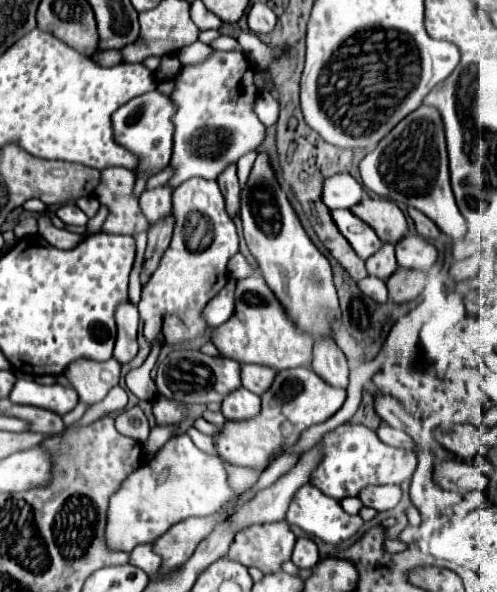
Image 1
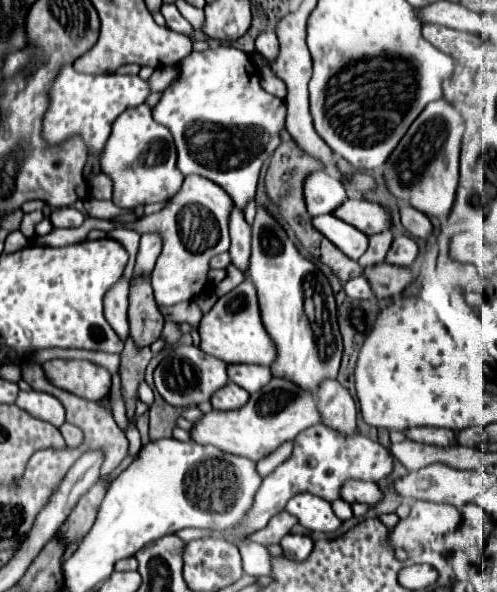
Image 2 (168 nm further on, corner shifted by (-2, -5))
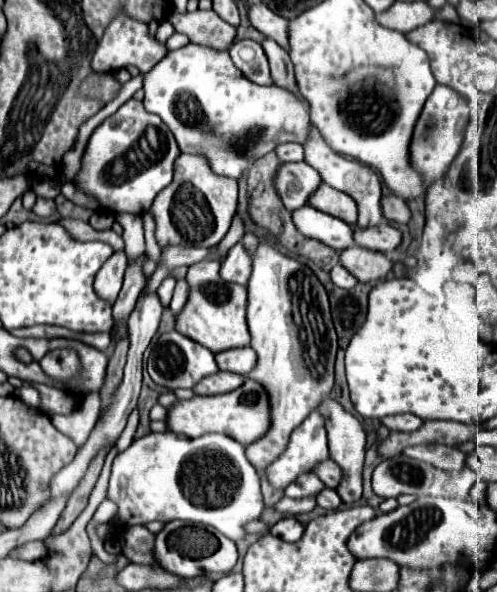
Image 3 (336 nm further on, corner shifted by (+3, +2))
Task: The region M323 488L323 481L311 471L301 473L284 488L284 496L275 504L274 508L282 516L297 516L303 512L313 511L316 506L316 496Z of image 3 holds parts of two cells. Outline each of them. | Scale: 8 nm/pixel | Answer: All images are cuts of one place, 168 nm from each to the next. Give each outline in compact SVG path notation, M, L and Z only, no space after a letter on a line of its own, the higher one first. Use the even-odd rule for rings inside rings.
M311 471L301 473L292 481L288 487L284 488L284 496L299 499L310 496L317 496L323 488L326 488L323 481L315 476Z
M283 496L275 504L274 508L282 516L297 516L303 512L313 511L316 506L316 496L293 499L289 496Z

